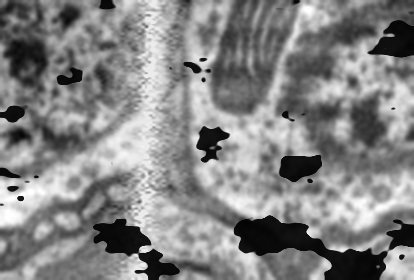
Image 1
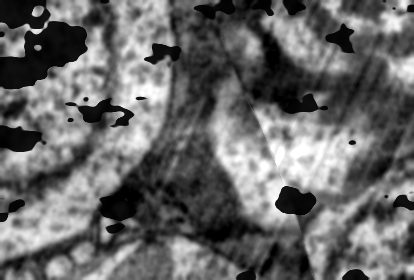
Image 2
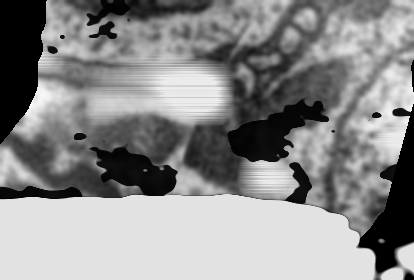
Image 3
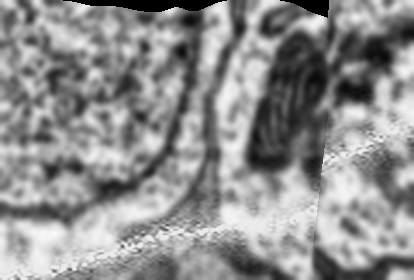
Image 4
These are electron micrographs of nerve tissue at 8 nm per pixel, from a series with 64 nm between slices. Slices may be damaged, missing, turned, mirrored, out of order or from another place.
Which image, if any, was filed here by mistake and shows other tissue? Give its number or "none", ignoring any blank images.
none

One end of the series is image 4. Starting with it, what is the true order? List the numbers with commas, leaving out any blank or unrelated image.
4, 1, 3, 2

